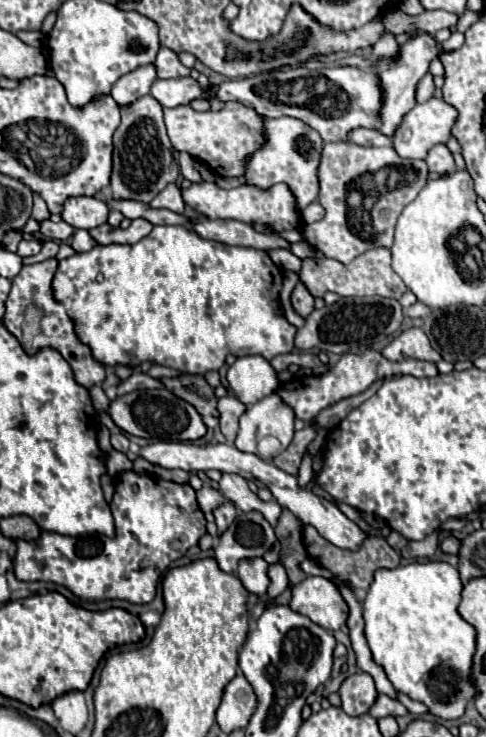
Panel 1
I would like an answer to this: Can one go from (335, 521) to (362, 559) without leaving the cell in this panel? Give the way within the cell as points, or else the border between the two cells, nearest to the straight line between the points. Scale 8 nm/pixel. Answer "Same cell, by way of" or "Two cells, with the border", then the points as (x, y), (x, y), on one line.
Two cells, with the border (304, 526), (315, 527), (317, 532), (331, 542), (331, 544), (342, 549), (354, 551), (361, 548), (368, 535)

